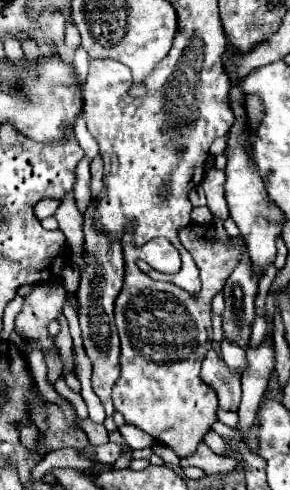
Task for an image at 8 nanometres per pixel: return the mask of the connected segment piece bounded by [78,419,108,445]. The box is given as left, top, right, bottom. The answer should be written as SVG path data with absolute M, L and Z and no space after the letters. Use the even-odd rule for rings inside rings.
M78 419L78 427L82 427L82 429L86 431L88 439L90 439L94 445L102 445L102 443L104 443L104 435L108 435L106 427L94 423L92 419L84 419L84 421Z

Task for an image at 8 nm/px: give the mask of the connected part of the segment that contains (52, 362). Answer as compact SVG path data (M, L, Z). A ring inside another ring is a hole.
M52 357L52 359L46 359L46 365L48 365L48 381L54 383L62 373L62 361L60 357Z

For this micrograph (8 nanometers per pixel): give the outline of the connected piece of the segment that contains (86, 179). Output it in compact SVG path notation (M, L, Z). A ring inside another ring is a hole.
M84 157L78 167L78 179L74 187L74 197L76 197L76 207L80 213L84 213L92 201L90 193L90 161Z

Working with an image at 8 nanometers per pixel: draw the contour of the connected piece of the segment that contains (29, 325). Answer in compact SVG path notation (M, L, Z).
M34 285L32 293L24 297L22 311L16 317L16 329L20 335L40 349L50 347L54 339L48 335L46 325L60 315L64 301L66 291L62 285Z

